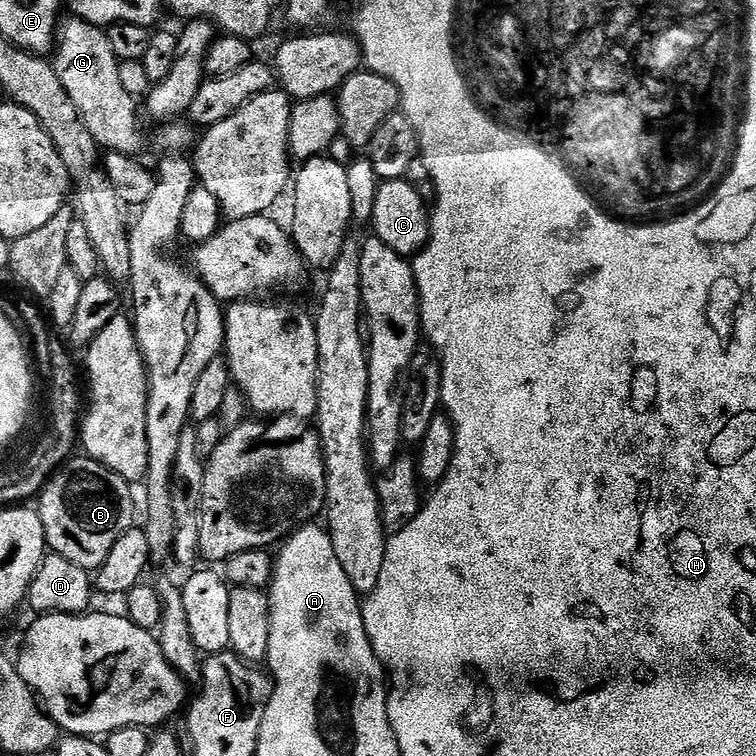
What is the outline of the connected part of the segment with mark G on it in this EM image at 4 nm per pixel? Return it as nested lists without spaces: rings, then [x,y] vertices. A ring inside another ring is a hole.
[[[69,15],[58,28],[54,63],[58,78],[62,78],[62,86],[66,86],[66,94],[70,94],[70,102],[74,102],[82,122],[86,122],[86,130],[94,134],[101,149],[135,157],[144,140],[143,134],[136,129],[140,124],[140,116],[136,113],[138,100],[126,94],[118,79],[120,65],[114,50],[110,50],[107,31]]]

